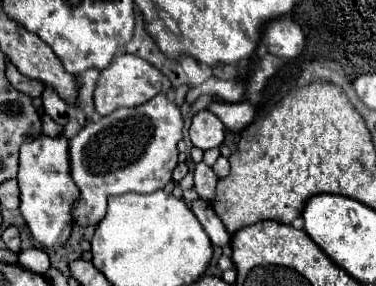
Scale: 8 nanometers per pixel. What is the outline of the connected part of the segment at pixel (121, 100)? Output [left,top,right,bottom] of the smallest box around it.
[95,54,171,116]

